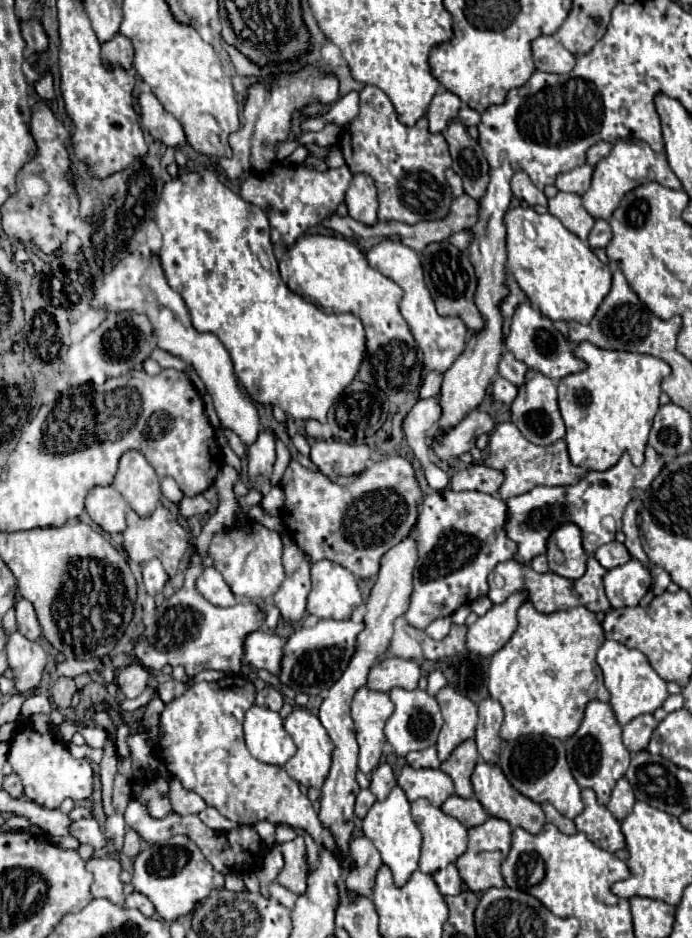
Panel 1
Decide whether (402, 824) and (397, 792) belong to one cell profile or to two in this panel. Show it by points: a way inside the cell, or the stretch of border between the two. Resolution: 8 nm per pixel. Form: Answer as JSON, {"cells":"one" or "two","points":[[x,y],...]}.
{"cells":"one","points":[[399,821]]}

